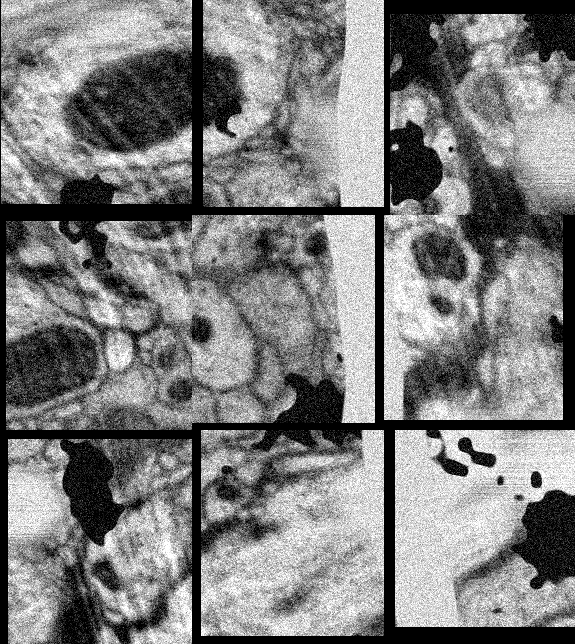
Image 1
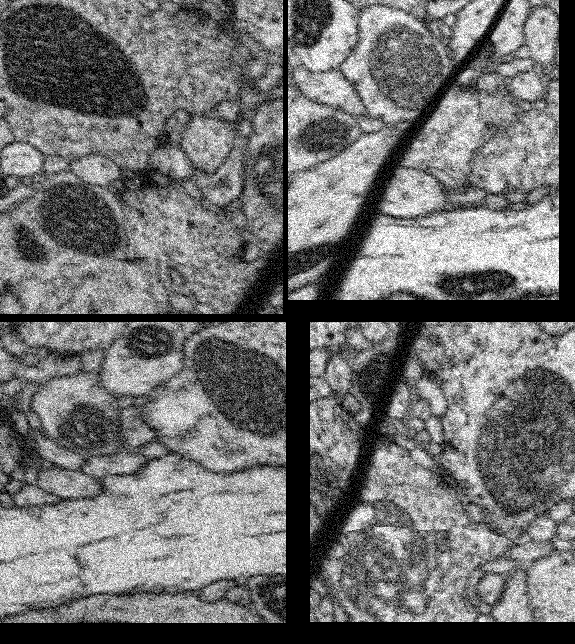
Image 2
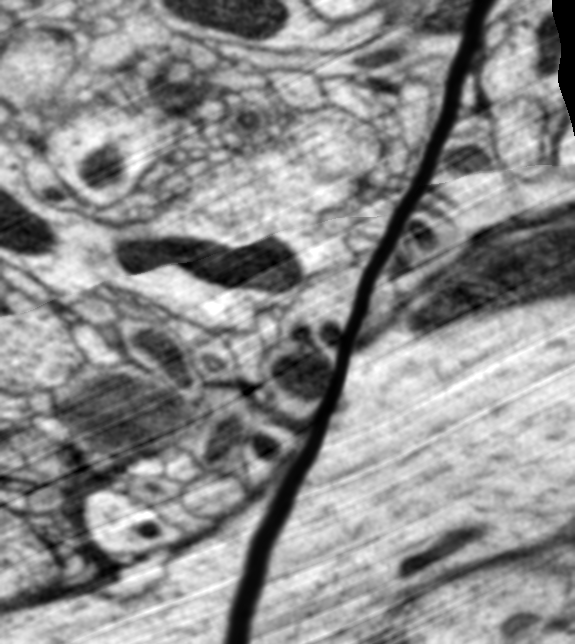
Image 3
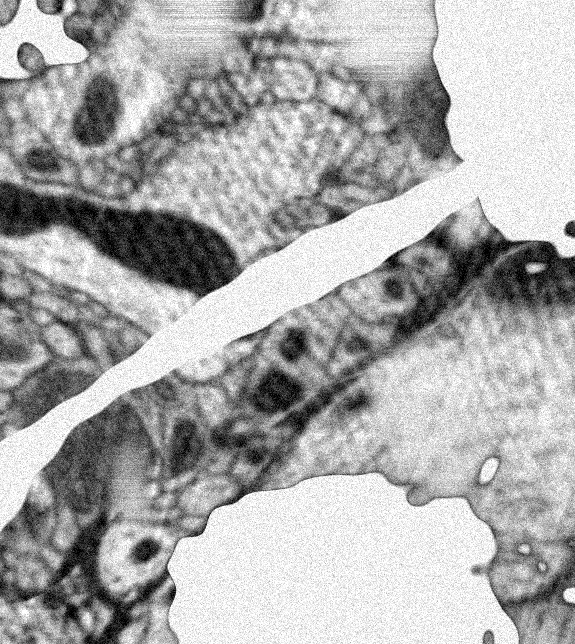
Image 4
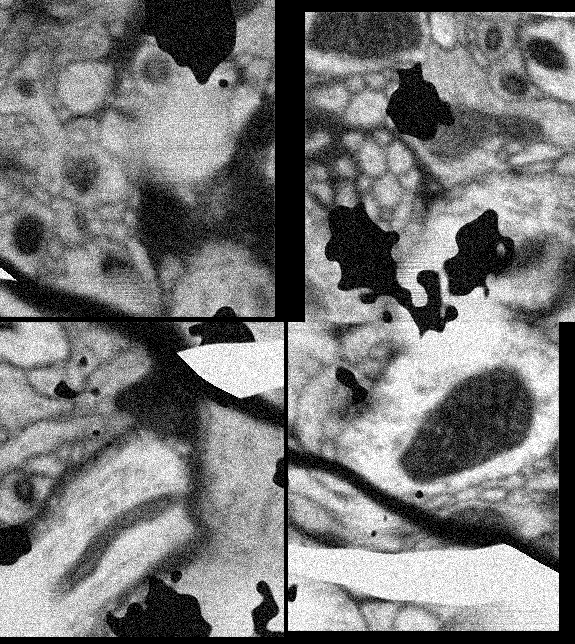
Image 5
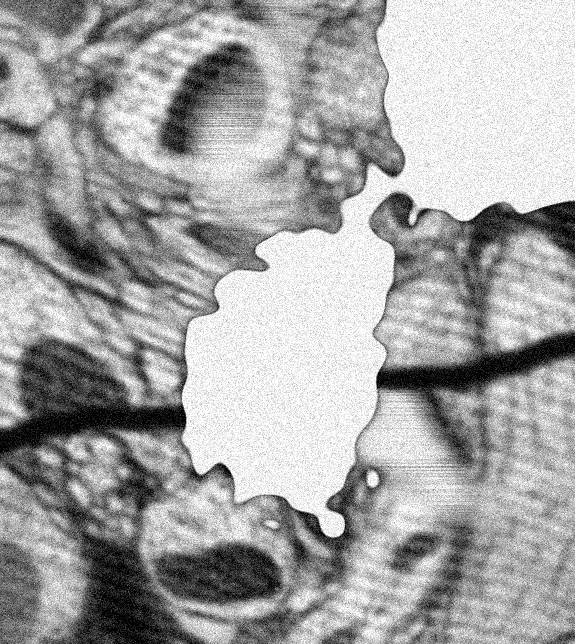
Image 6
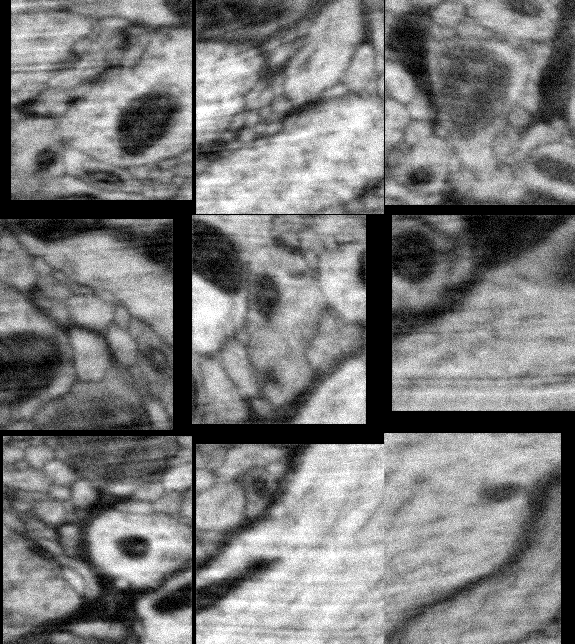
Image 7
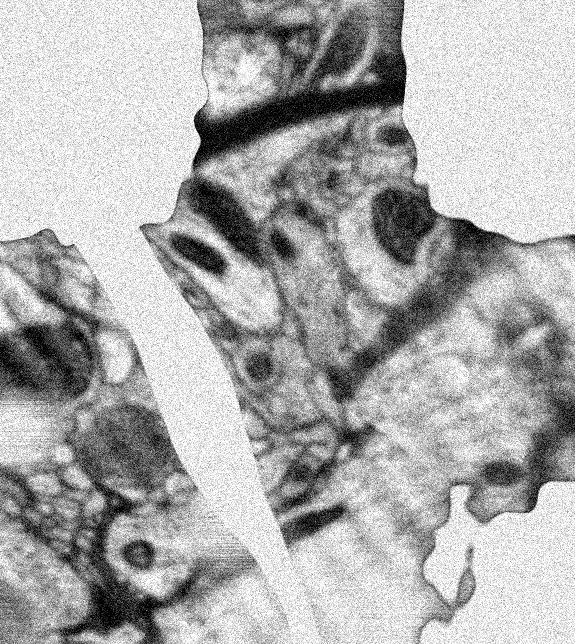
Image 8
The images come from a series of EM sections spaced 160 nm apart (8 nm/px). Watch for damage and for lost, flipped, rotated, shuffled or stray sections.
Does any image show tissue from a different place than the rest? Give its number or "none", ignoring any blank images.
2

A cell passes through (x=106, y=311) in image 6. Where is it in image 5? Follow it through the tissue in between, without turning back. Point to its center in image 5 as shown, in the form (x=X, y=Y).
(x=379, y=615)

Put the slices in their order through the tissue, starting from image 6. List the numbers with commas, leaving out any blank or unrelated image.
6, 5, 1, 8, 7, 4, 3

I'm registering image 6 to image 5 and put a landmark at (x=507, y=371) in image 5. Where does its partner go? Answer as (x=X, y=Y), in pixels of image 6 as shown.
(x=232, y=58)

